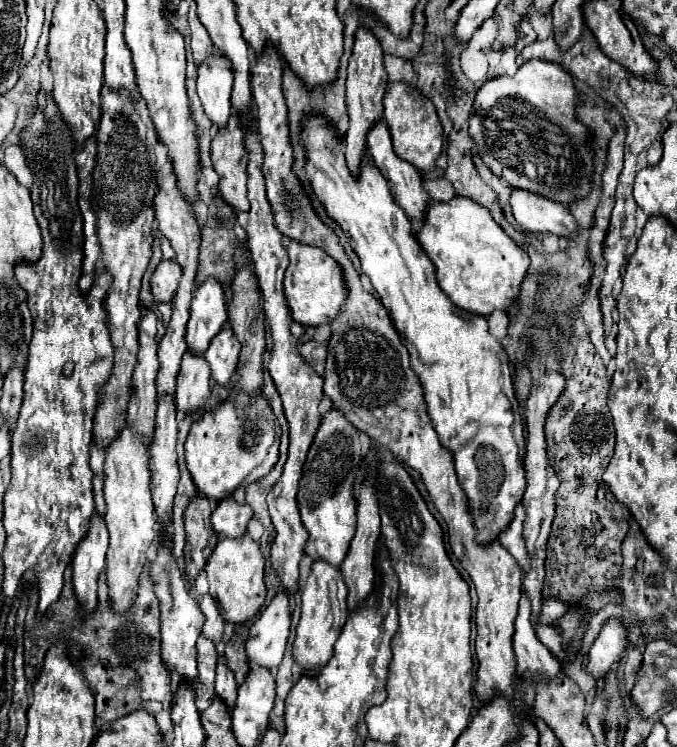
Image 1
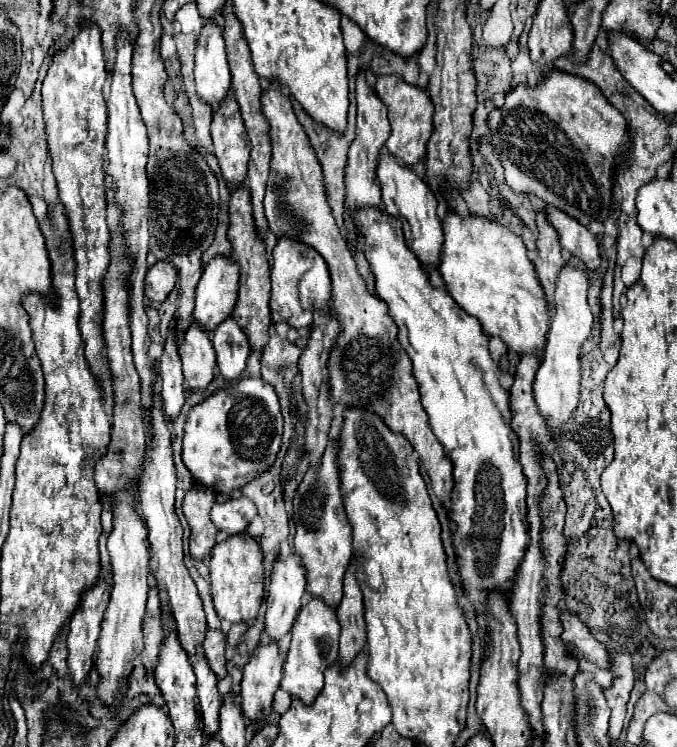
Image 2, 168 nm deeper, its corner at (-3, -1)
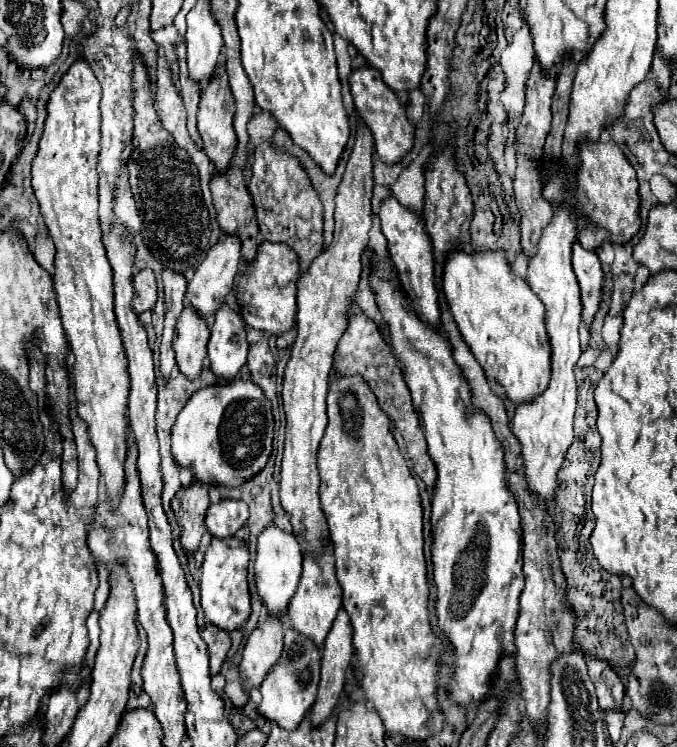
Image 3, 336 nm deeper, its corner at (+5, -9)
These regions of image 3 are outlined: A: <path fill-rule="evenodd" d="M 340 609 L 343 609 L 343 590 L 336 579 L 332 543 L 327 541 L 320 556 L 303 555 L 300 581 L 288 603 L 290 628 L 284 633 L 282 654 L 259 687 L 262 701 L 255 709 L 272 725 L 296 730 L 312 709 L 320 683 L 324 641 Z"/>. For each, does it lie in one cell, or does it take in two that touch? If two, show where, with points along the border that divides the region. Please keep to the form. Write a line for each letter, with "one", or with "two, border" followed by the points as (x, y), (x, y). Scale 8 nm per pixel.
A: two, border (290, 628), (309, 637), (322, 647)

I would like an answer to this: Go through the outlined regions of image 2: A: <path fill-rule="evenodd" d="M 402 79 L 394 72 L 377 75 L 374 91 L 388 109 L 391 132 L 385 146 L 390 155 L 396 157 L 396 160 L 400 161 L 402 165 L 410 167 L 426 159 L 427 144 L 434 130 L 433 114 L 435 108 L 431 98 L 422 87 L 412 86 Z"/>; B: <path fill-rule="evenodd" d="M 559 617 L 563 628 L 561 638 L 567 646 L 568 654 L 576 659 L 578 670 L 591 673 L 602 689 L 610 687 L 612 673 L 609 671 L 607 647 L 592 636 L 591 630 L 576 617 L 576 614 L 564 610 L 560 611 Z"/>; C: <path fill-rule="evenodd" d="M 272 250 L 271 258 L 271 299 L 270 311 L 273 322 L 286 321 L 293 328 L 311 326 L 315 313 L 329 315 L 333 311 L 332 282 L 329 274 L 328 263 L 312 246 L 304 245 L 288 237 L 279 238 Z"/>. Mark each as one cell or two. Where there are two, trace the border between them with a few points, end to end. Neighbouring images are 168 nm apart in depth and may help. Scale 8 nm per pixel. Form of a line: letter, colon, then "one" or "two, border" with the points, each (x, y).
A: one
B: one
C: one

